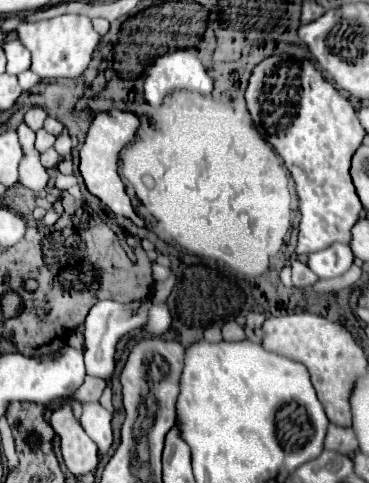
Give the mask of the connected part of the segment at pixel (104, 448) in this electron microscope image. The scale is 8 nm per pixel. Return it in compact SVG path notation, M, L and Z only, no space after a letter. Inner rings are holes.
M82 402L80 424L84 432L96 442L100 454L106 454L112 446L112 412L104 410L98 402Z

